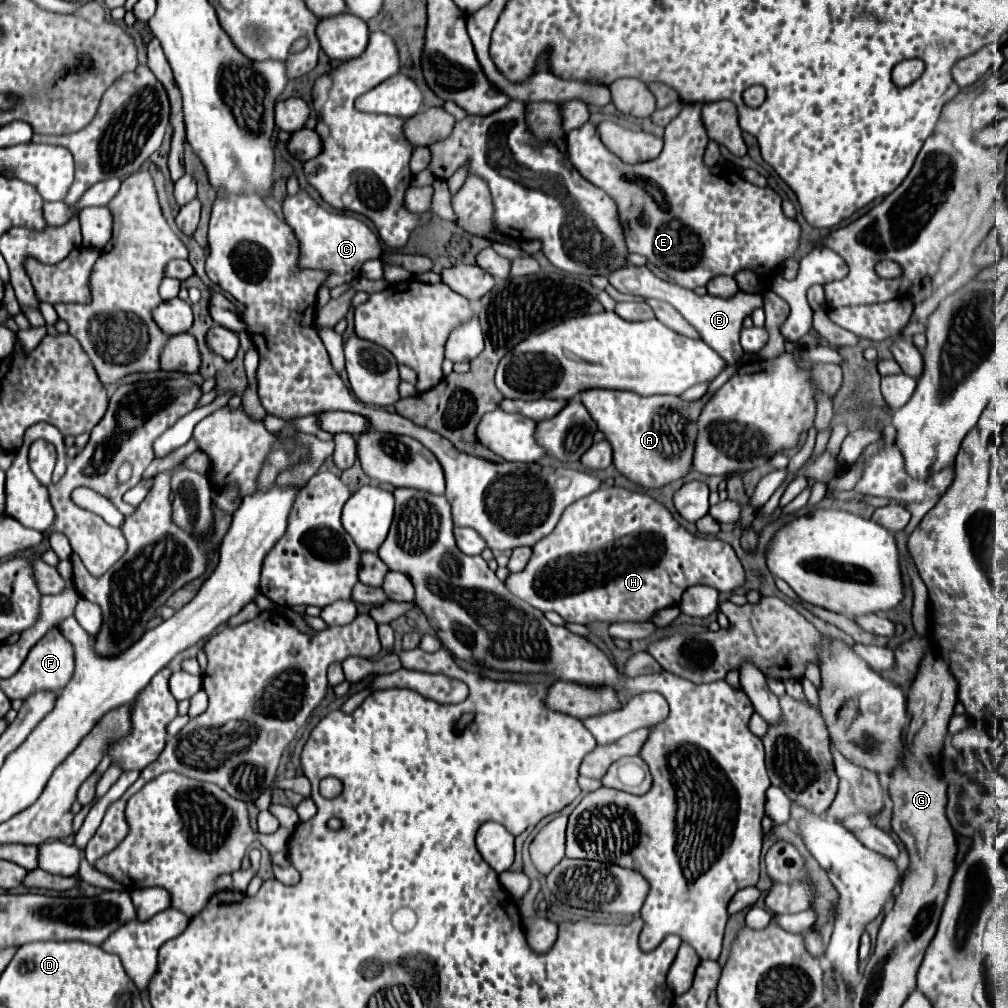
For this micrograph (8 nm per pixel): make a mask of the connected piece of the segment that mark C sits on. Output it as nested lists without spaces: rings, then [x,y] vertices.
[[[300,188],[294,196],[286,196],[284,216],[286,224],[294,228],[294,234],[302,244],[302,266],[328,270],[330,280],[326,280],[326,286],[330,288],[358,278],[360,268],[366,260],[382,256],[382,244],[378,236],[364,222],[346,214],[328,212],[304,188]]]

